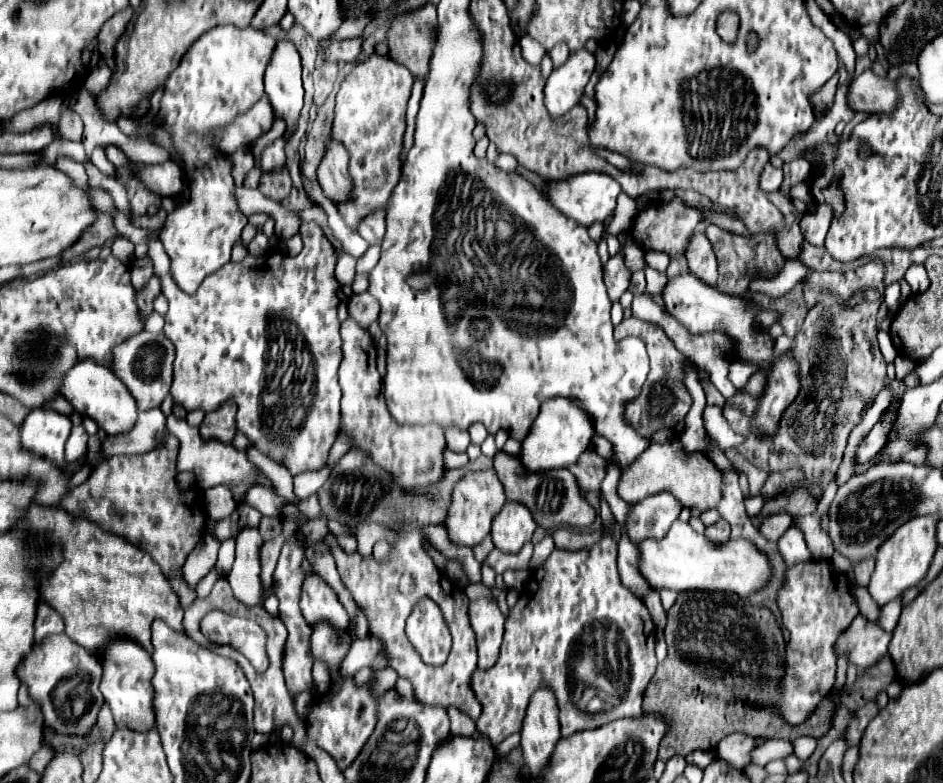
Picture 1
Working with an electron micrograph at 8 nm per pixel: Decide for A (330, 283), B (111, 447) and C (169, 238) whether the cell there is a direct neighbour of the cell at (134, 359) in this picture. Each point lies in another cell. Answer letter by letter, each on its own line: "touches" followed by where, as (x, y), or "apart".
A: touches (173, 358)
B: touches (148, 409)
C: apart

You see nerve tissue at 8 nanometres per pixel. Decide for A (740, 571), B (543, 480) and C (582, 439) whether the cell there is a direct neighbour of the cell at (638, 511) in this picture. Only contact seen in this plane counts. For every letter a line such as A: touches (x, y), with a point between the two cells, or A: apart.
A: touches (659, 538)
B: apart
C: apart

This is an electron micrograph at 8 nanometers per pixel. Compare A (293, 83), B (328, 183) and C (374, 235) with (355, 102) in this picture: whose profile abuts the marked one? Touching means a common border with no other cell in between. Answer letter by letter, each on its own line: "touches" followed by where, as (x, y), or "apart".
A: apart
B: touches (347, 167)
C: touches (368, 215)

